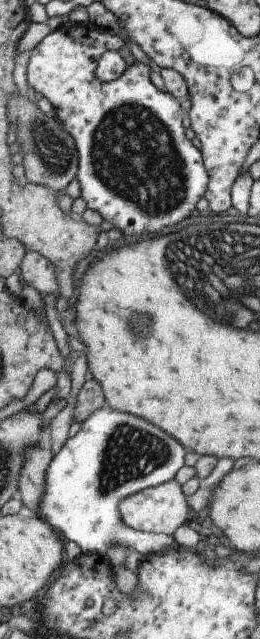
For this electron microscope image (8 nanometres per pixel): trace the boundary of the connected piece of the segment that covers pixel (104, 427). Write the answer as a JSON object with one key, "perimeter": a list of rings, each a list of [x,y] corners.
{"perimeter":[[[108,406],[96,410],[83,424],[81,430],[74,436],[69,434],[61,450],[54,456],[48,468],[46,493],[42,500],[42,512],[39,516],[45,518],[56,531],[67,535],[74,541],[84,554],[99,553],[105,555],[113,545],[123,545],[142,555],[157,554],[176,545],[173,536],[159,533],[138,531],[125,524],[120,514],[120,502],[136,492],[162,485],[176,478],[177,472],[184,466],[183,456],[187,450],[173,436],[157,428],[155,424],[137,418],[131,413],[124,413]]]}

